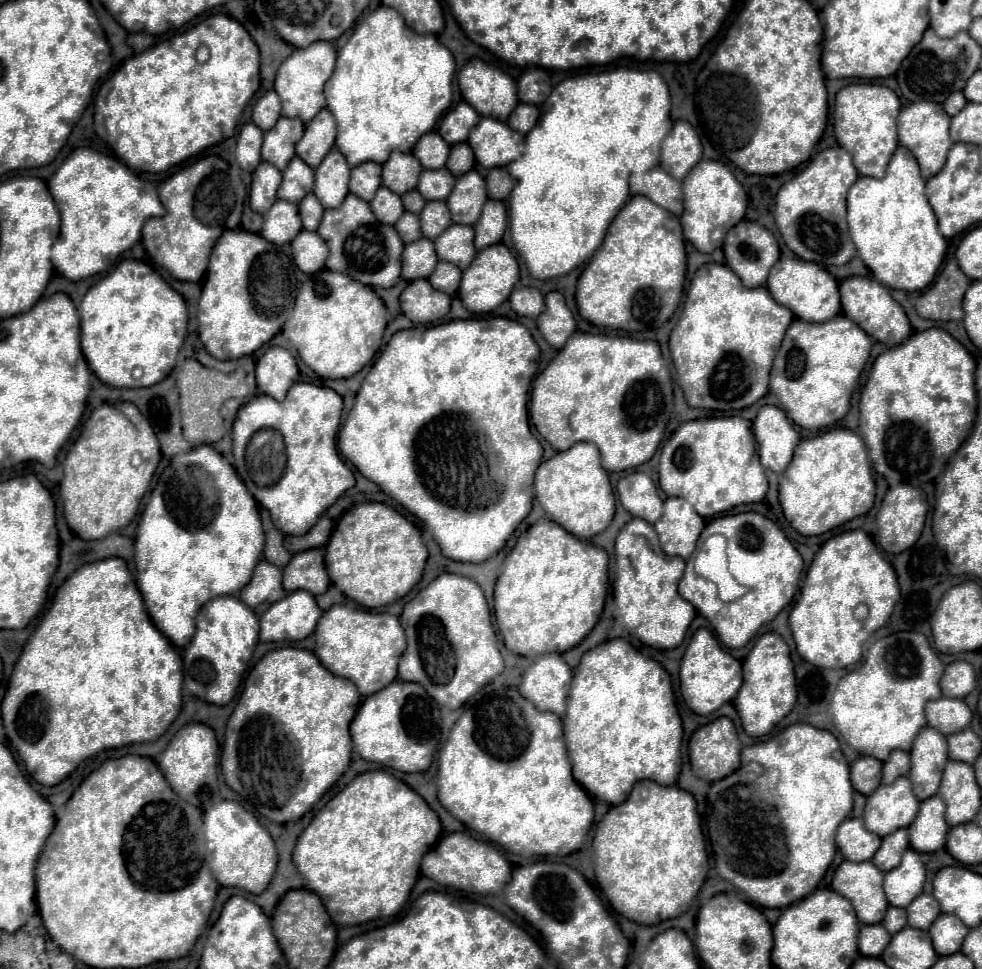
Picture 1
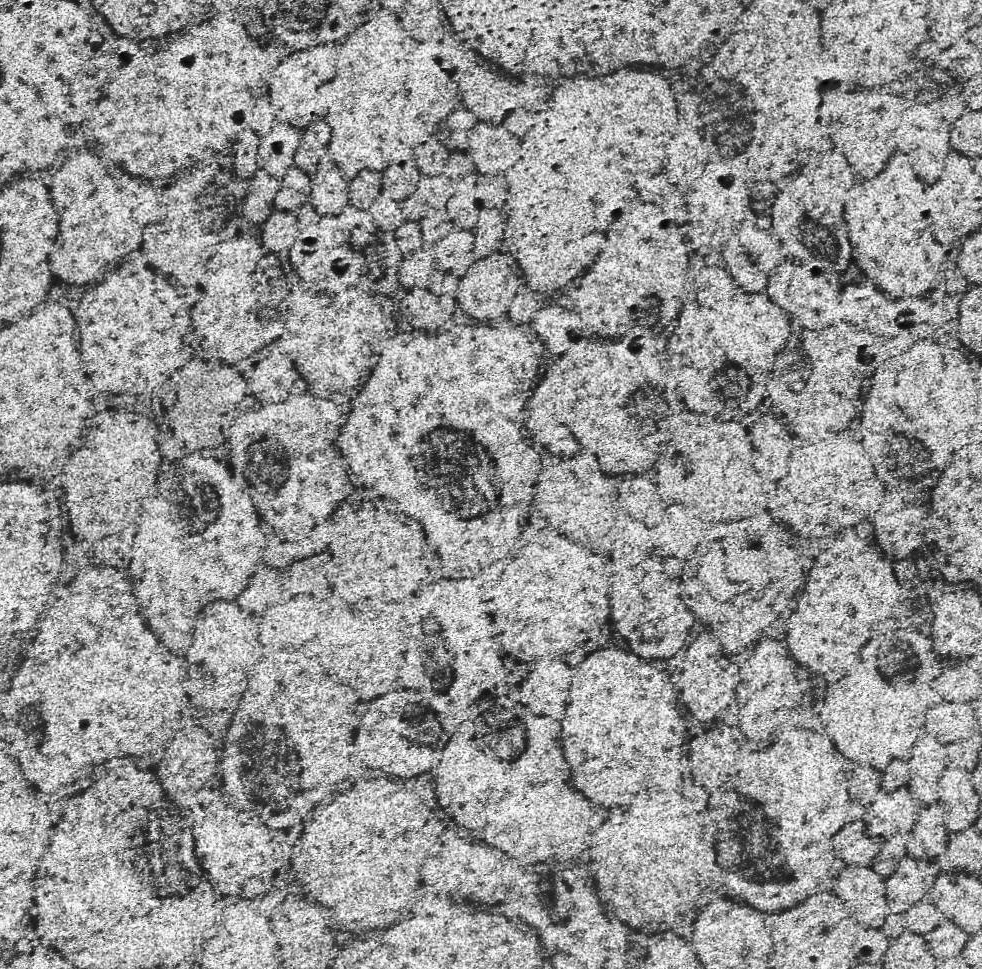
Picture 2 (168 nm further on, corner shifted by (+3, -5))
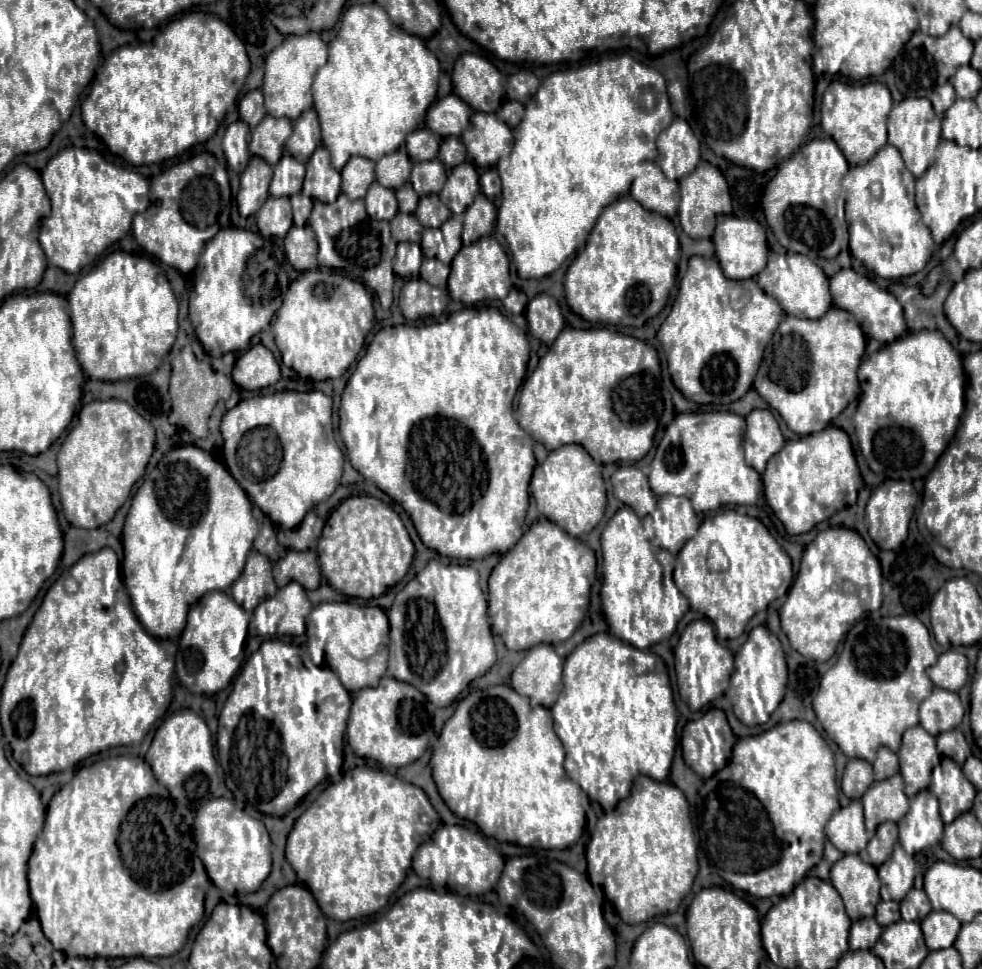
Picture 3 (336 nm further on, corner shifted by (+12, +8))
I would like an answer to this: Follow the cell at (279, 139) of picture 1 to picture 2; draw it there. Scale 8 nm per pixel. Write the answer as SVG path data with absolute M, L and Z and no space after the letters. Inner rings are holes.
M277 122L273 132L269 132L269 136L265 136L259 144L259 166L281 178L291 164L291 154L299 144L299 136L301 130Z

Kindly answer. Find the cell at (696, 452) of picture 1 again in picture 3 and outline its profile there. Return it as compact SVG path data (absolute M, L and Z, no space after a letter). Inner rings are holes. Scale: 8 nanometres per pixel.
M730 411L678 413L666 427L664 437L656 447L650 487L656 495L684 495L692 501L696 513L717 510L726 505L755 505L762 492L762 479L744 461L744 417Z

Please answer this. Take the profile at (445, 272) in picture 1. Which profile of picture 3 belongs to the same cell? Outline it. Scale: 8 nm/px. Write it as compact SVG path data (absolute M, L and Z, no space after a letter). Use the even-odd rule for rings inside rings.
M424 259L420 268L420 277L426 283L444 289L446 279L448 279L448 271L450 271L450 265L446 265L446 263L438 261L438 259Z

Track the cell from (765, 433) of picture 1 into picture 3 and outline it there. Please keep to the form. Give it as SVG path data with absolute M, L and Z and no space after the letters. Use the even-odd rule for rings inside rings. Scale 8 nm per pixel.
M754 409L746 415L746 435L744 435L744 449L746 449L746 463L754 467L758 473L764 473L764 467L772 455L776 455L784 446L776 417L768 409Z

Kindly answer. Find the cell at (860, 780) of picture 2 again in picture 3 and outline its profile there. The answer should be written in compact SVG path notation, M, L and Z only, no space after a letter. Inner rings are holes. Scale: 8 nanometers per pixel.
M850 759L842 777L842 791L850 799L860 799L868 785L874 781L872 765L864 759Z

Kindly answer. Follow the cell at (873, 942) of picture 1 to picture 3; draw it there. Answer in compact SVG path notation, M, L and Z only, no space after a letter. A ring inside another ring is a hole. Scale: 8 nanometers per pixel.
M868 917L868 919L858 919L852 923L850 927L850 937L848 937L848 943L850 943L850 949L872 949L876 939L880 937L882 933L882 927L876 923L874 917Z

